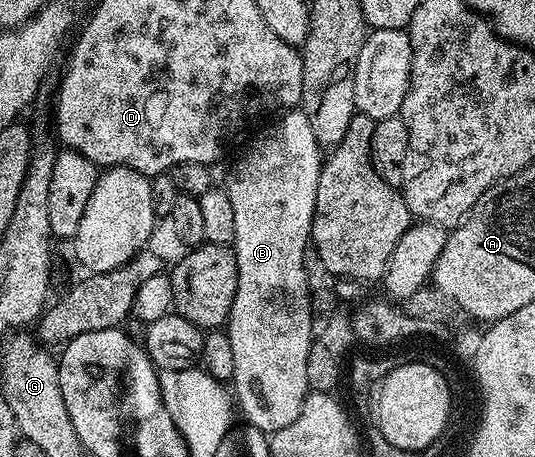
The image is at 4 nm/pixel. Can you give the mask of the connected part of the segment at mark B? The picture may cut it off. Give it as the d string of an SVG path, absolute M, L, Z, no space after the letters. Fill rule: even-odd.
M291 109L280 119L279 125L271 133L257 138L236 163L235 169L229 175L227 190L231 197L231 209L235 209L235 237L231 244L237 268L239 269L239 285L235 289L235 301L231 305L231 313L227 324L227 334L231 341L231 349L235 353L235 373L231 380L232 390L235 392L235 401L239 406L240 414L246 415L248 426L257 428L264 433L272 433L291 425L295 417L303 409L303 401L309 395L309 382L307 381L307 353L315 341L312 331L313 301L311 288L309 289L309 275L305 272L305 250L311 247L311 236L313 233L313 214L315 213L315 193L319 189L319 173L323 162L323 151L315 141L314 130L307 119L304 111Z

